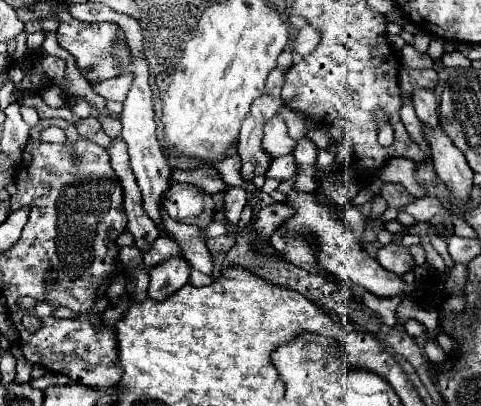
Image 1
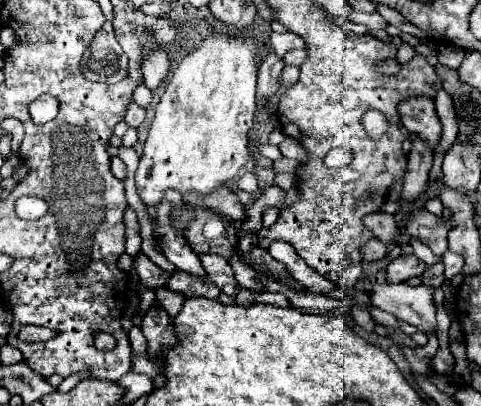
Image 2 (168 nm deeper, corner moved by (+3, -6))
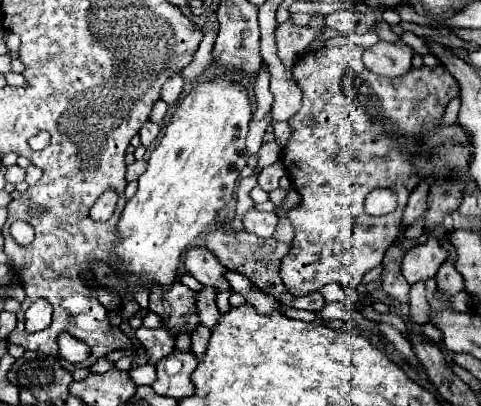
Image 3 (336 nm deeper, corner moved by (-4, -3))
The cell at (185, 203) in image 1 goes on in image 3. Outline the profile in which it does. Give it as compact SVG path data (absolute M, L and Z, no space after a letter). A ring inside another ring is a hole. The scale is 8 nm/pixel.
M216 226L216 232L214 236L206 236L206 244L208 244L208 250L232 272L240 272L244 276L248 276L248 280L260 288L262 292L268 292L272 294L278 302L282 302L284 306L290 306L290 308L296 308L296 310L310 310L310 312L320 312L326 302L322 298L320 292L312 292L308 296L302 296L300 300L296 300L296 296L292 296L284 284L280 284L280 276L278 276L278 270L280 270L280 260L284 256L284 252L288 252L288 246L276 238L260 238L260 236L252 236L248 232L240 234L240 236L228 236L220 226Z

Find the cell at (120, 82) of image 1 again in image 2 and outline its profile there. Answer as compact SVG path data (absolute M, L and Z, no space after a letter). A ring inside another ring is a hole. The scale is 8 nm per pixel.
M131 101L131 103L127 105L127 111L125 111L125 121L127 121L127 125L139 129L139 127L143 125L143 119L145 119L145 111L143 111L135 101Z

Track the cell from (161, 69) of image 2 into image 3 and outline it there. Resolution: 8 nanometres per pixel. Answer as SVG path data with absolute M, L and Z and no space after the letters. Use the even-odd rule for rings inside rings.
M174 74L174 76L164 84L164 88L162 88L162 100L164 100L168 106L176 104L178 98L180 98L180 94L182 94L182 86L184 86L182 76L180 76L180 74Z

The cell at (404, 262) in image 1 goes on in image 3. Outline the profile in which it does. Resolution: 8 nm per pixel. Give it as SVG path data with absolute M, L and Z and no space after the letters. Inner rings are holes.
M430 236L424 244L414 246L408 250L408 254L402 260L402 274L408 284L426 282L428 278L434 278L438 268L448 260L448 252L442 246L440 238Z

